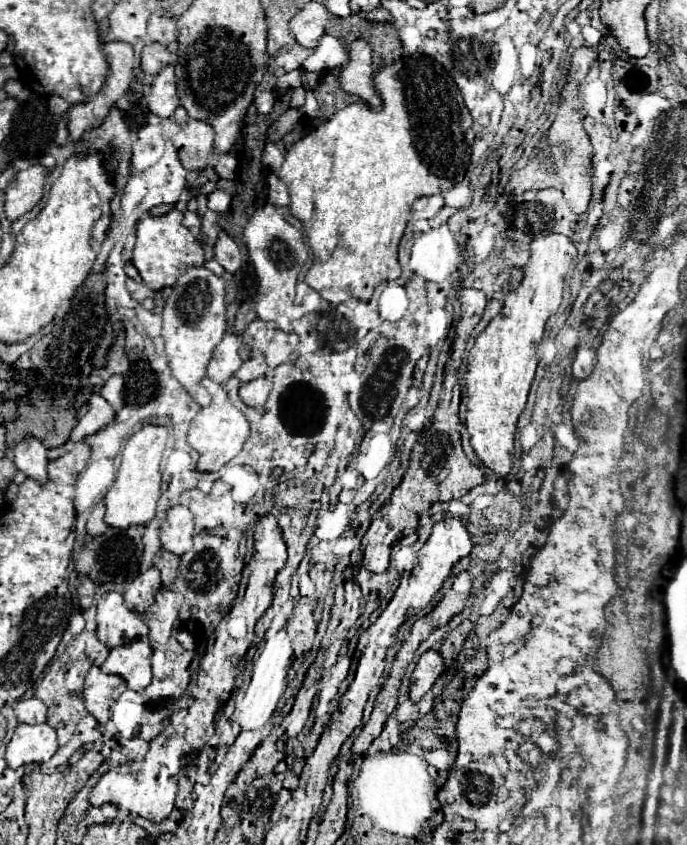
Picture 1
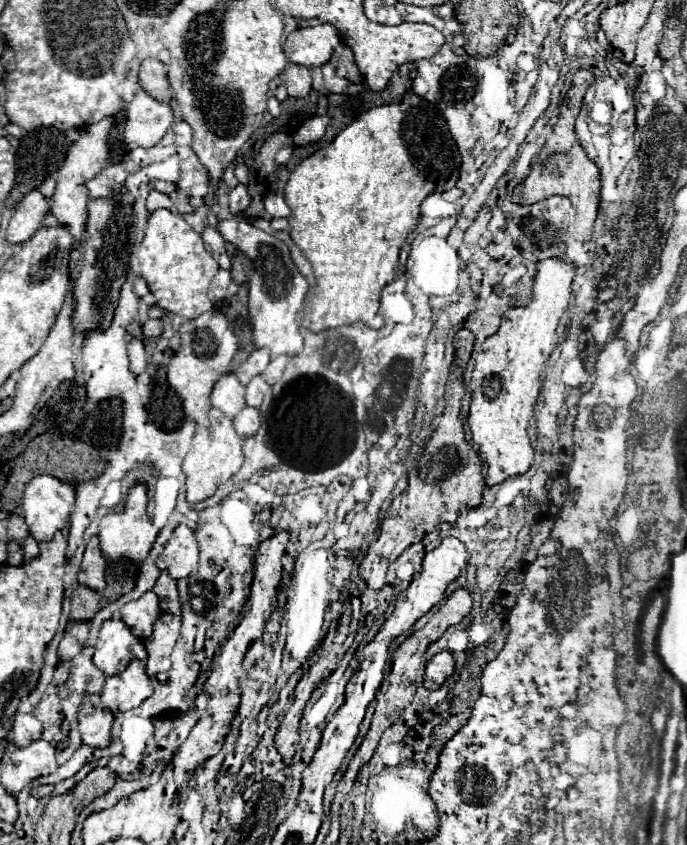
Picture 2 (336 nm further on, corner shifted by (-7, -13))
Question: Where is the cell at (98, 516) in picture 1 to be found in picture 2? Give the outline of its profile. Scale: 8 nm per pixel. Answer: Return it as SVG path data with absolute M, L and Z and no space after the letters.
M92 536L90 542L86 544L84 560L82 560L82 570L86 574L86 584L94 590L104 588L104 568L106 568L106 558L100 552L100 538Z

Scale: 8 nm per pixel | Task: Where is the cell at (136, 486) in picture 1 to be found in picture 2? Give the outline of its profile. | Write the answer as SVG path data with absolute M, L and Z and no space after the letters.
M136 482L128 490L124 510L106 514L100 520L100 548L102 548L102 554L106 558L110 558L110 560L130 558L134 562L140 562L142 558L148 556L148 552L150 552L150 548L158 536L158 528L150 522L146 508L148 508L148 484Z

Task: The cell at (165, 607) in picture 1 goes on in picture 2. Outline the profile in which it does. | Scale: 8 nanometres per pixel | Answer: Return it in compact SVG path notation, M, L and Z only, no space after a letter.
M164 612L156 620L154 632L144 640L144 646L148 652L148 660L146 660L148 676L156 676L158 672L164 672L170 668L170 654L180 636L180 628L182 628L182 620L176 614Z

